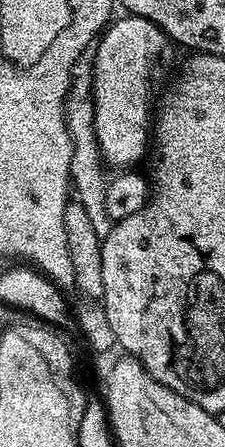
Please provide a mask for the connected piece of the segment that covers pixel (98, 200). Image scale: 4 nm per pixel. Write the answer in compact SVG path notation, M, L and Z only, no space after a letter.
M83 55L77 60L73 69L73 83L69 87L69 94L65 100L65 122L67 131L71 135L71 171L69 179L75 200L86 208L87 216L99 237L109 233L111 222L105 206L105 187L107 184L106 170L103 168L101 148L95 135L95 107L93 106L93 62Z

